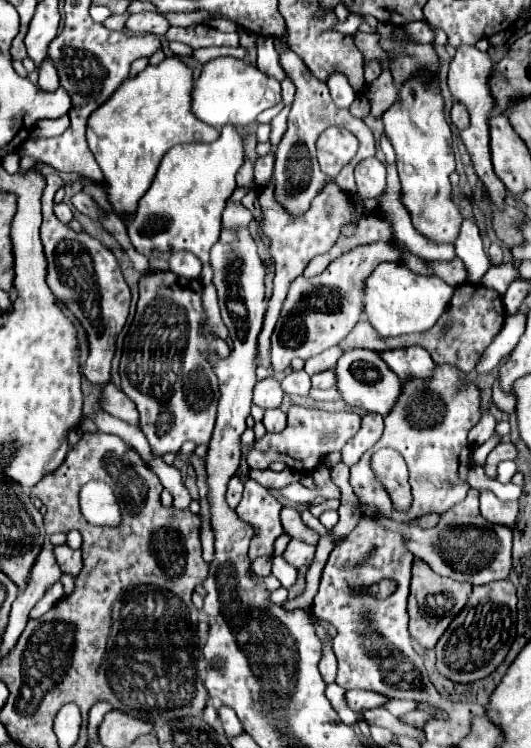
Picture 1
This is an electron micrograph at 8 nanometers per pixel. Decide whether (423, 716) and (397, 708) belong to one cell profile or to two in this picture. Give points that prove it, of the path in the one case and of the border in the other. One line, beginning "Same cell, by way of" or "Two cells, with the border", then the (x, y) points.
Two cells, with the border (400, 719), (402, 716), (410, 713), (410, 711), (414, 711), (416, 708), (419, 707)

